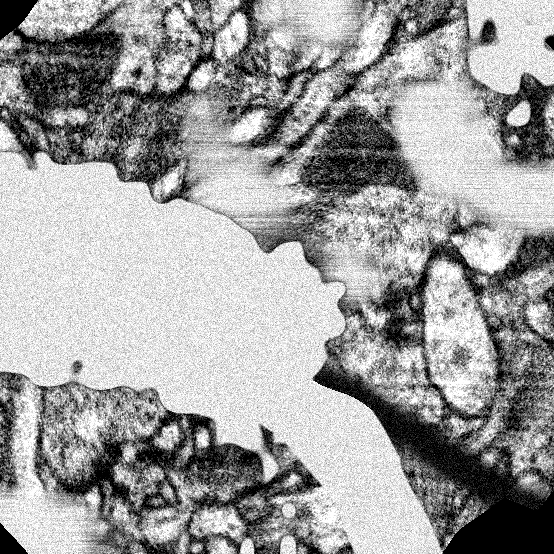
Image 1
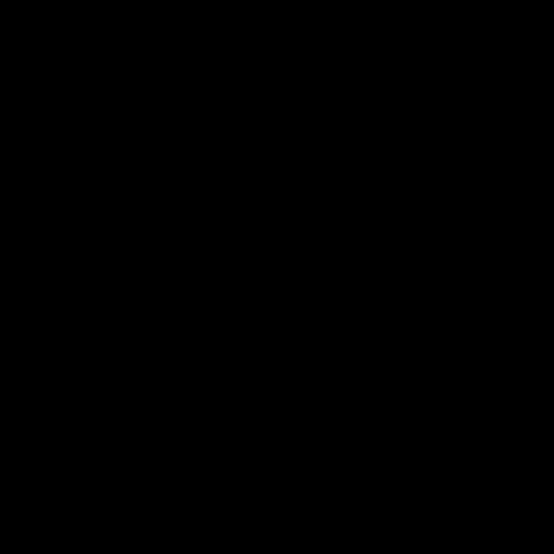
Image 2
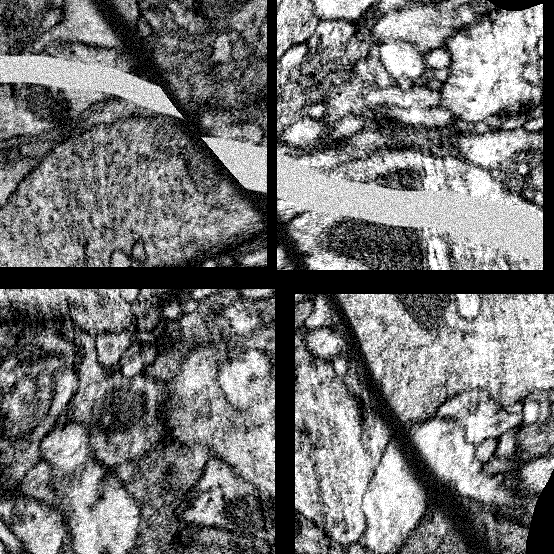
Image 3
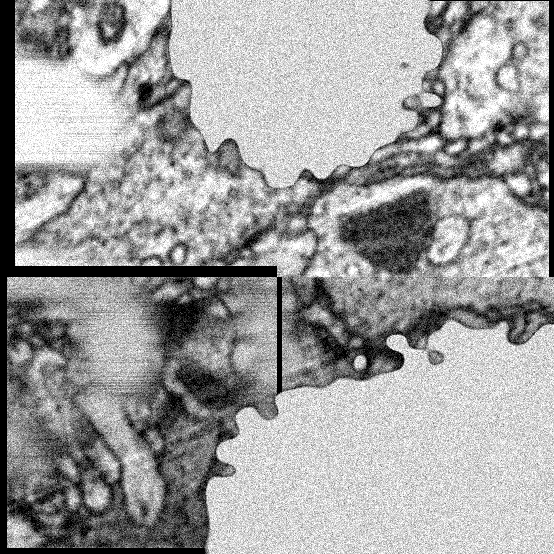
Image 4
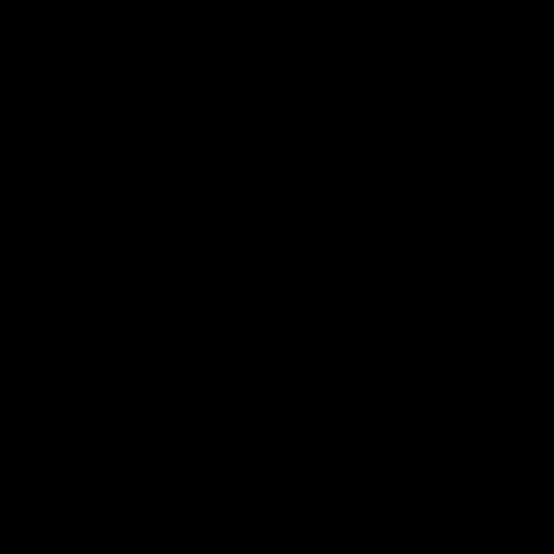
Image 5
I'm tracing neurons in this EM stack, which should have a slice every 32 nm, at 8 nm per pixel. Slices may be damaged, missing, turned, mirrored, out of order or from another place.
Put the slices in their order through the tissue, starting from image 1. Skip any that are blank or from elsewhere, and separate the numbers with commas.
1, 3, 4

